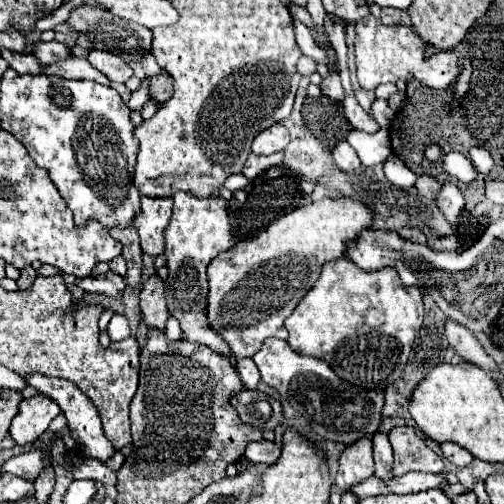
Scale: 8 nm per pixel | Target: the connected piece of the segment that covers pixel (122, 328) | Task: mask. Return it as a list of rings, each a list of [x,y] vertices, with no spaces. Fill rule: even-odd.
[[[114,315],[108,323],[108,335],[112,341],[122,341],[124,337],[130,337],[130,325],[122,315]]]

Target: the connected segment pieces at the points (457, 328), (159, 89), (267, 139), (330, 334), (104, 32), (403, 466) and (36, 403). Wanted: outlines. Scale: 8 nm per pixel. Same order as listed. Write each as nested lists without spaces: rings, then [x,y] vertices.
[[[446,319],[444,323],[446,329],[446,339],[448,343],[456,349],[456,353],[464,359],[464,361],[472,361],[478,367],[482,367],[488,375],[494,375],[494,371],[498,371],[496,363],[486,355],[486,351],[482,349],[482,345],[478,343],[478,339],[474,337],[474,333],[466,327],[462,327],[460,323],[456,323],[454,319]]]
[[[160,71],[158,75],[150,77],[150,99],[156,105],[166,103],[172,97],[172,77],[166,71]]]
[[[276,123],[270,129],[256,135],[256,139],[252,141],[252,153],[256,153],[256,155],[272,155],[272,153],[284,151],[288,141],[290,141],[288,129],[282,123]]]
[[[340,257],[322,267],[316,285],[286,319],[286,341],[296,353],[326,361],[340,379],[382,391],[402,375],[422,319],[422,293],[406,287],[394,269],[366,273],[350,259]]]
[[[80,5],[76,9],[72,9],[70,17],[66,19],[66,25],[70,27],[72,33],[84,33],[94,49],[102,49],[108,53],[118,55],[120,59],[124,59],[126,63],[140,63],[152,49],[152,31],[148,31],[146,27],[120,19],[114,13],[98,7],[98,5]]]
[[[402,425],[394,427],[390,433],[390,443],[394,449],[394,475],[400,477],[408,471],[440,473],[444,469],[442,459],[424,443],[414,427]]]
[[[38,393],[24,399],[10,425],[10,437],[16,445],[36,443],[50,427],[52,419],[60,413],[60,407],[50,397]]]

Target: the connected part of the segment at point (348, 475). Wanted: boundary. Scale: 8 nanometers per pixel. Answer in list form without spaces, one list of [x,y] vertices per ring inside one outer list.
[[[360,439],[358,443],[346,447],[340,457],[340,471],[336,475],[336,487],[342,491],[350,491],[354,485],[374,475],[374,459],[372,459],[372,441]]]

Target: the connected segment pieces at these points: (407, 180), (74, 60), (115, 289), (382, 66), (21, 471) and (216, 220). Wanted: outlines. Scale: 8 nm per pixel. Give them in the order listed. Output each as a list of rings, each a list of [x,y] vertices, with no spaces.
[[[390,155],[384,161],[384,173],[386,173],[386,179],[400,189],[410,189],[416,183],[416,175],[396,155]]]
[[[70,57],[52,65],[42,67],[46,75],[58,75],[64,79],[90,79],[102,85],[110,85],[110,81],[106,79],[106,75],[102,75],[98,69],[94,69],[88,59],[80,59],[80,57]]]
[[[108,271],[104,275],[90,275],[86,279],[78,279],[76,285],[80,289],[84,289],[86,293],[100,293],[100,295],[108,295],[108,297],[122,297],[122,291],[126,287],[124,279],[112,271]]]
[[[360,19],[356,23],[356,41],[362,43],[362,51],[354,49],[356,55],[356,73],[362,89],[376,89],[380,83],[396,83],[398,79],[407,81],[411,77],[432,89],[446,89],[458,79],[460,65],[458,57],[452,51],[434,53],[430,59],[424,59],[424,43],[410,27],[390,27],[382,25],[378,19]]]
[[[34,447],[28,453],[22,453],[22,455],[16,455],[16,457],[8,459],[2,465],[2,471],[18,475],[18,477],[22,477],[26,481],[34,481],[42,473],[42,467],[46,467],[46,459],[42,455],[42,449]]]
[[[178,191],[178,193],[174,193],[174,209],[172,209],[172,219],[170,219],[170,223],[168,223],[168,227],[166,227],[166,231],[164,231],[164,237],[166,237],[166,251],[164,251],[164,255],[166,255],[166,267],[168,267],[168,279],[164,281],[164,291],[166,291],[166,303],[168,303],[168,311],[170,311],[170,315],[172,317],[176,317],[178,321],[180,321],[180,329],[182,329],[182,337],[186,339],[186,341],[192,341],[192,343],[202,343],[202,345],[206,345],[206,347],[210,347],[214,353],[218,353],[218,355],[222,355],[222,357],[228,357],[230,361],[234,361],[232,359],[232,355],[230,355],[230,347],[228,347],[228,343],[222,339],[222,337],[218,337],[218,333],[216,331],[212,331],[212,327],[210,327],[210,323],[208,323],[208,319],[206,319],[206,295],[208,295],[208,279],[206,279],[206,267],[208,267],[208,263],[218,255],[218,253],[222,253],[222,251],[228,251],[232,245],[234,245],[234,237],[232,237],[232,227],[230,227],[230,217],[228,217],[228,201],[224,201],[222,197],[208,197],[208,199],[198,199],[198,197],[192,197],[190,193],[184,193],[184,191]]]

